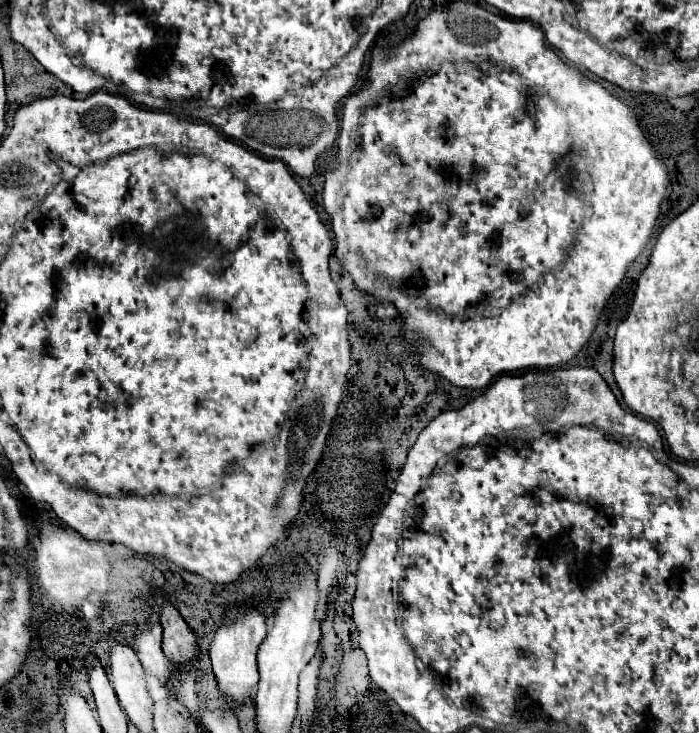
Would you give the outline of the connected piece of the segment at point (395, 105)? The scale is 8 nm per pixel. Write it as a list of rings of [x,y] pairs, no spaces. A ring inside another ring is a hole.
[[[452,1],[432,9],[424,19],[420,19],[414,33],[402,39],[402,43],[392,45],[390,35],[386,36],[388,38],[379,38],[372,50],[368,85],[364,77],[364,87],[360,87],[354,95],[348,95],[340,107],[342,119],[338,131],[336,158],[334,154],[326,169],[322,199],[324,209],[332,219],[332,229],[336,235],[334,257],[338,259],[340,269],[352,277],[356,289],[360,289],[362,293],[370,293],[378,301],[390,301],[396,305],[402,315],[402,337],[420,357],[420,365],[426,371],[438,373],[440,377],[448,379],[456,387],[484,389],[490,385],[494,375],[500,373],[524,369],[554,369],[568,363],[590,339],[604,311],[604,305],[622,283],[628,265],[642,253],[652,235],[652,229],[660,215],[660,203],[670,183],[666,165],[656,157],[632,109],[602,85],[588,81],[576,69],[570,69],[546,45],[542,29],[532,21],[510,19],[490,13],[474,3]],[[448,15],[456,15],[456,27],[448,27]],[[358,119],[358,127],[352,125],[352,121]],[[584,217],[592,219],[586,221]],[[420,299],[426,301],[424,307],[418,307]]]

